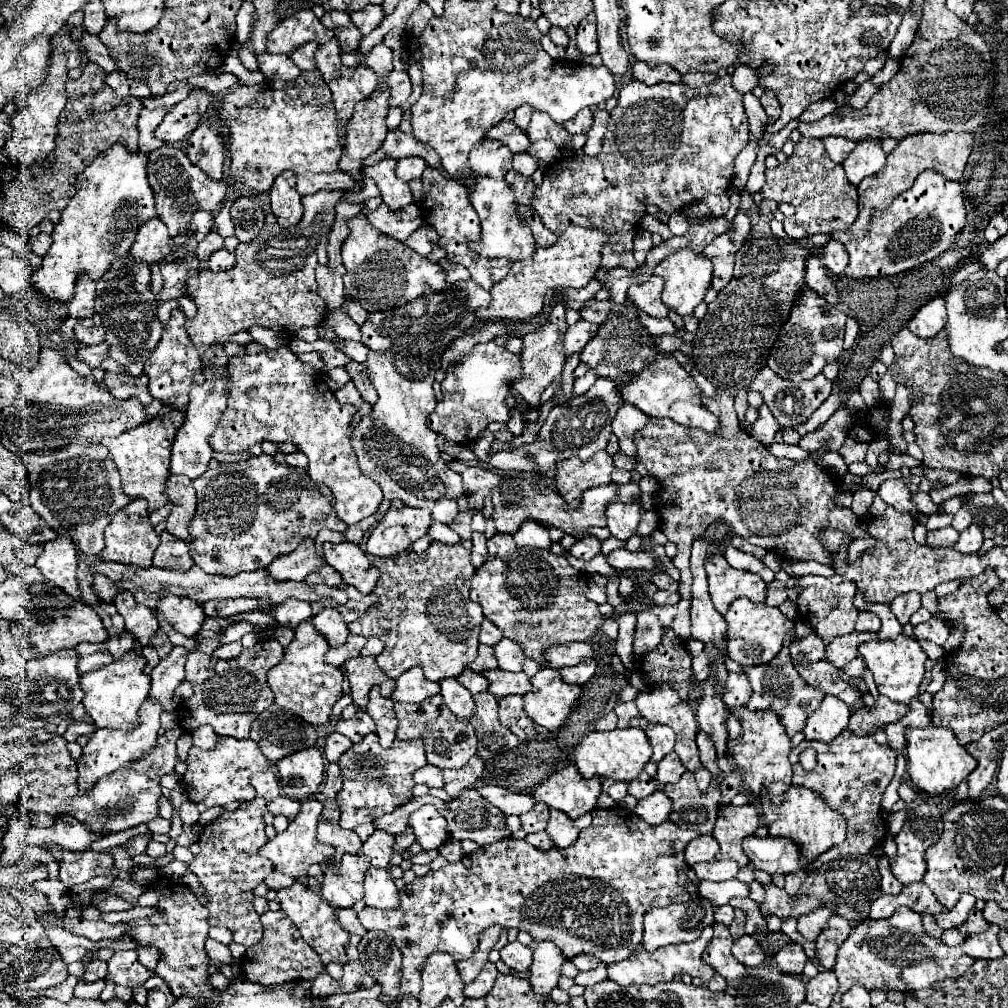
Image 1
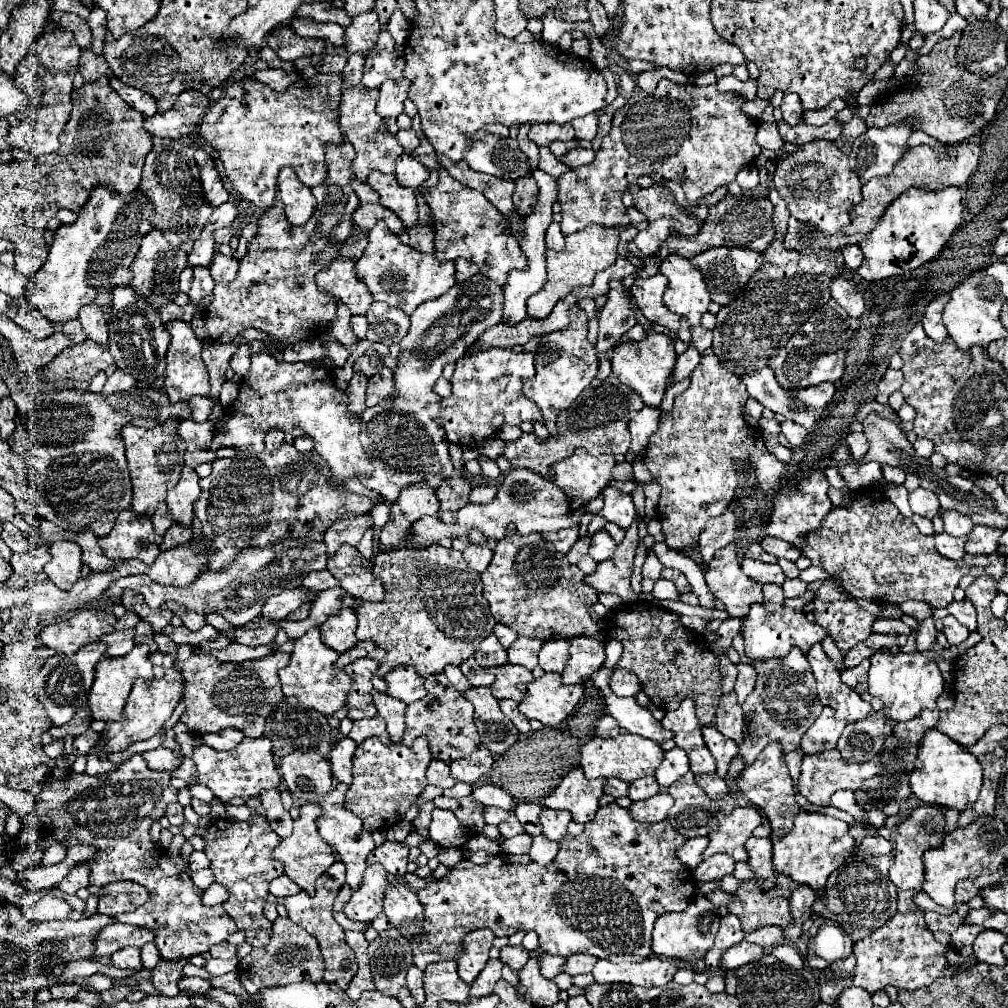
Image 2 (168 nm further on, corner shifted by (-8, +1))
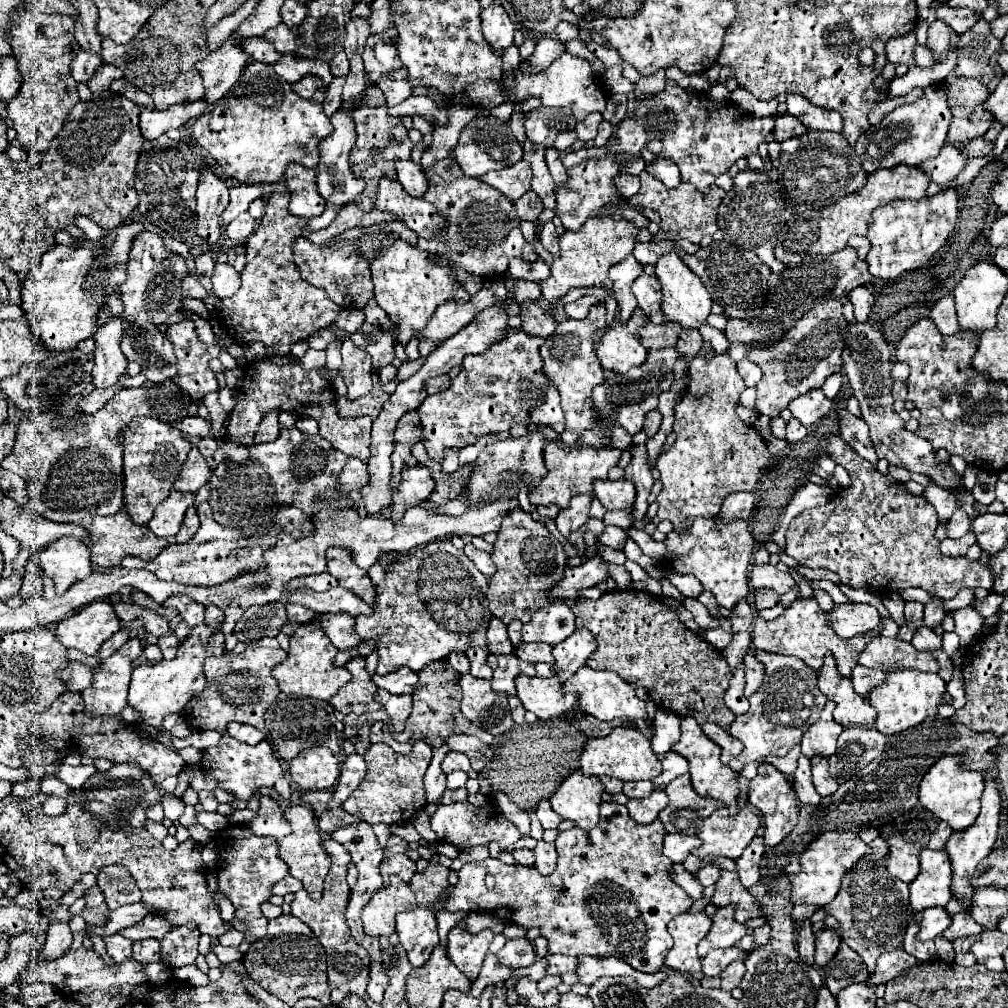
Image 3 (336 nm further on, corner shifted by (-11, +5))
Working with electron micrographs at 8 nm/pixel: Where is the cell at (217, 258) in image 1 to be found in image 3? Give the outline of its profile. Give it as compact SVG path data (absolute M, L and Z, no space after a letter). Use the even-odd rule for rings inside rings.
M216 263L212 275L212 293L220 299L232 297L240 289L240 275L230 263Z

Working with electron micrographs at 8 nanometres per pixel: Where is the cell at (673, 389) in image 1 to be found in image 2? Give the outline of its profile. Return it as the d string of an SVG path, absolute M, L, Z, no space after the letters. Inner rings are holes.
M649 331L645 335L645 339L641 341L633 341L633 339L623 339L611 355L611 373L627 387L631 387L633 391L637 391L641 395L641 399L645 401L645 405L649 407L659 407L665 395L665 383L671 377L673 365L675 365L675 351L673 351L673 339L663 335L663 333L655 333Z

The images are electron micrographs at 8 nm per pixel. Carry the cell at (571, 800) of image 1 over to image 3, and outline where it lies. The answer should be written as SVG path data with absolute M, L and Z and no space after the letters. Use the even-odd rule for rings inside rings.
M574 771L550 797L550 803L562 819L570 819L576 823L576 827L590 831L598 823L602 793L604 785L598 777L586 777L582 771Z

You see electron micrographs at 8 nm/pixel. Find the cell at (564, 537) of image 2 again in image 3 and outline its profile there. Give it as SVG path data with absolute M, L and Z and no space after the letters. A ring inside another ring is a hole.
M576 495L570 499L570 507L562 509L556 517L556 529L566 539L570 531L578 531L588 521L588 509L590 509L590 495Z

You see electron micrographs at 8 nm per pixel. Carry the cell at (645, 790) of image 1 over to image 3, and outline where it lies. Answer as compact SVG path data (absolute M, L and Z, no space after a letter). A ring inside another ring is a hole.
M628 781L624 783L624 795L630 799L644 799L654 791L652 781Z

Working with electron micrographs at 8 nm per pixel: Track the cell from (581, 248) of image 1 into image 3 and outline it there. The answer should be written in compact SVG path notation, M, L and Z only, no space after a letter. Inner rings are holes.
M594 217L584 223L580 231L564 231L560 235L560 251L554 255L552 261L552 275L542 281L542 299L550 305L562 299L574 287L590 287L590 285L604 285L608 279L608 269L626 255L632 253L636 243L638 227L624 217Z

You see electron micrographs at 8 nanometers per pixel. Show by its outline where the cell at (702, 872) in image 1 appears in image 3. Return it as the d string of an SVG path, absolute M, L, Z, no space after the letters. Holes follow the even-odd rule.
M708 863L706 867L702 867L698 873L696 873L696 879L708 887L708 885L714 885L718 881L718 875L722 873L722 867L716 865L716 863Z

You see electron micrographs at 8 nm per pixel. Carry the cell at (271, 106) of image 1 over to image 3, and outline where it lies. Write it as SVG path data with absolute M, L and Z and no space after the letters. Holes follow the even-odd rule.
M250 61L238 87L226 99L210 105L214 109L200 115L194 123L196 143L238 183L274 185L288 163L302 163L302 167L314 169L318 165L318 143L332 133L332 125L322 111L326 87L316 89L310 99L302 99L290 91L290 83L270 71L272 65Z

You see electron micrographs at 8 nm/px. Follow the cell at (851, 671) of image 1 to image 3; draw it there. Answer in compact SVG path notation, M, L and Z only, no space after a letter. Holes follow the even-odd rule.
M854 665L850 681L852 681L854 691L858 695L868 695L872 691L872 687L876 687L876 685L880 685L884 681L884 673L868 669L868 667L862 667L862 665Z

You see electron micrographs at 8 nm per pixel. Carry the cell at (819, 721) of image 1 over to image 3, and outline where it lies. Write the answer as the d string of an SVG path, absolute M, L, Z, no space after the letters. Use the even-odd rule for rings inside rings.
M828 701L824 705L820 719L806 731L806 735L802 735L802 743L800 743L802 755L806 757L828 755L830 757L836 751L836 741L844 727L834 721L832 711L834 711L834 703Z

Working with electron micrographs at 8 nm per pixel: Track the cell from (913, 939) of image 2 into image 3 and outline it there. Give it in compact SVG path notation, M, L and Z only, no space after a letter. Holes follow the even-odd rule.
M896 947L894 951L882 951L878 955L878 963L876 963L876 971L868 977L866 985L876 987L880 983L888 983L892 979L898 979L902 975L906 975L906 971L910 971L910 967L918 965L918 961L908 955L904 951L904 947Z

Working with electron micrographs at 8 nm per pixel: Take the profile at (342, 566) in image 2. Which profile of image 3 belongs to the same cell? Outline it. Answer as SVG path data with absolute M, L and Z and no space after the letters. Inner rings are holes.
M330 547L330 551L326 551L326 559L328 559L328 573L334 575L342 587L350 589L370 605L376 603L374 583L354 565L354 555L350 555L350 551L342 547Z

